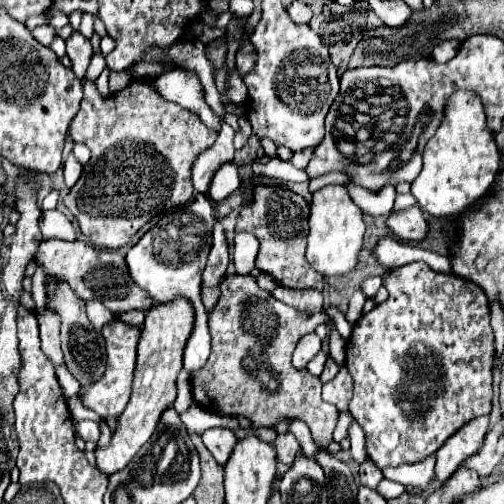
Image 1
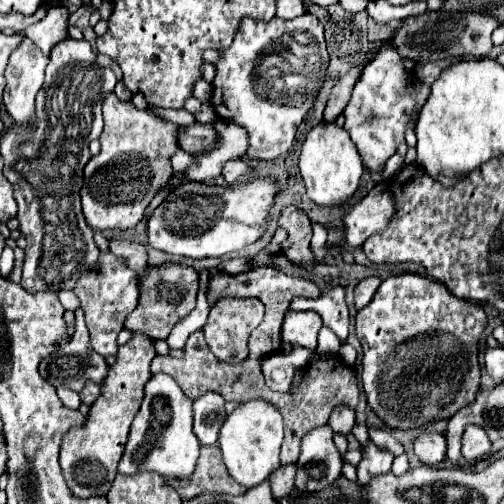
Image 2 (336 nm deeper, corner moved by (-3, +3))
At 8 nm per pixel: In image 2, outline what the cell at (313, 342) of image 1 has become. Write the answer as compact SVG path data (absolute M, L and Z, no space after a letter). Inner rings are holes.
M288 312L282 326L282 342L298 342L308 350L316 350L322 318L318 312Z

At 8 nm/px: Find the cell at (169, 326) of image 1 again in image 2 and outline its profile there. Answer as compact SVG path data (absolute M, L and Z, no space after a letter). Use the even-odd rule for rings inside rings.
M140 332L134 334L124 346L118 348L116 362L108 368L108 376L104 384L100 384L100 396L90 406L86 416L86 424L72 428L60 446L60 466L64 480L72 494L78 498L90 496L106 496L112 480L116 478L118 462L124 454L124 444L128 440L130 424L142 404L144 398L144 384L150 380L150 362L156 356L152 340L142 336Z

